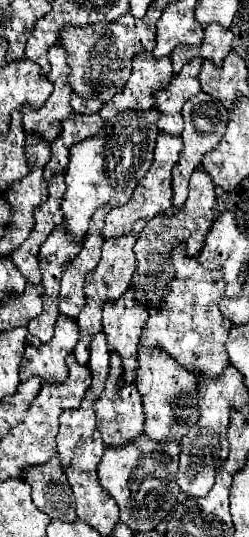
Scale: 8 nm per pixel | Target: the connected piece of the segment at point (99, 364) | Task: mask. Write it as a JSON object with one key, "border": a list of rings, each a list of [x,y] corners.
{"border":[[[95,334],[91,342],[91,358],[89,358],[89,370],[93,374],[93,382],[89,388],[89,394],[95,394],[95,398],[103,392],[105,380],[109,374],[109,350],[105,344],[105,334]]]}

